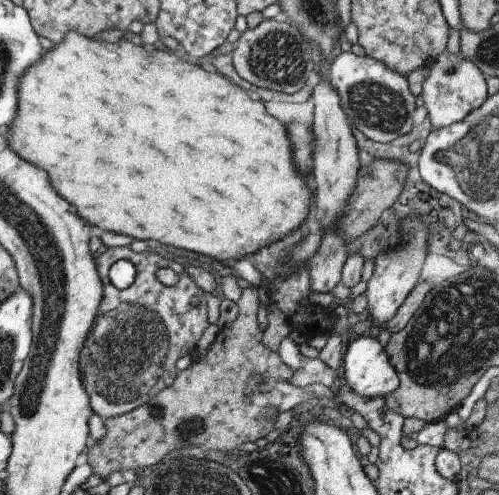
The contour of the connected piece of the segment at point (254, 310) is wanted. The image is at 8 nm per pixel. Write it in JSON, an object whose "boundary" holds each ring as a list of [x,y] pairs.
{"boundary":[[[254,285],[242,288],[242,297],[238,299],[238,317],[232,325],[219,329],[210,349],[203,357],[193,357],[191,367],[177,372],[174,383],[151,397],[147,402],[128,413],[104,419],[106,436],[87,451],[87,463],[93,467],[93,474],[107,479],[112,471],[150,469],[163,461],[166,453],[182,446],[195,445],[206,449],[234,452],[242,443],[256,441],[265,437],[274,427],[279,412],[274,407],[260,406],[252,400],[252,387],[265,381],[271,383],[290,383],[294,371],[288,367],[277,351],[262,344],[263,332],[258,326],[259,291]]]}

